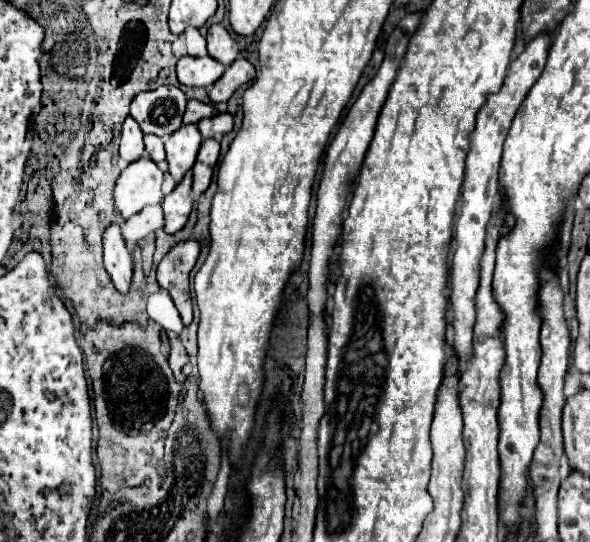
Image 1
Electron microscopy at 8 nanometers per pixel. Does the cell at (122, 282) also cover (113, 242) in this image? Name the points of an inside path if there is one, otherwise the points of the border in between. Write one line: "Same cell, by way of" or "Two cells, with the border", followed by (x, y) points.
Same cell, by way of (122, 257)

